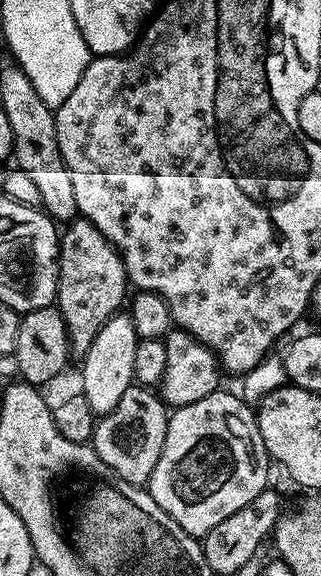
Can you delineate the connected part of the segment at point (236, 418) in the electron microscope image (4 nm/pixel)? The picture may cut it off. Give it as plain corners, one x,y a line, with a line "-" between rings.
217,391
198,399
198,403
181,405
171,410
166,427
166,443
162,443
162,455
150,475
146,486
148,493
191,537
203,539
211,529
218,527
222,519
242,511
253,504
263,489
269,488
268,465
270,458
262,443
253,406
243,396

